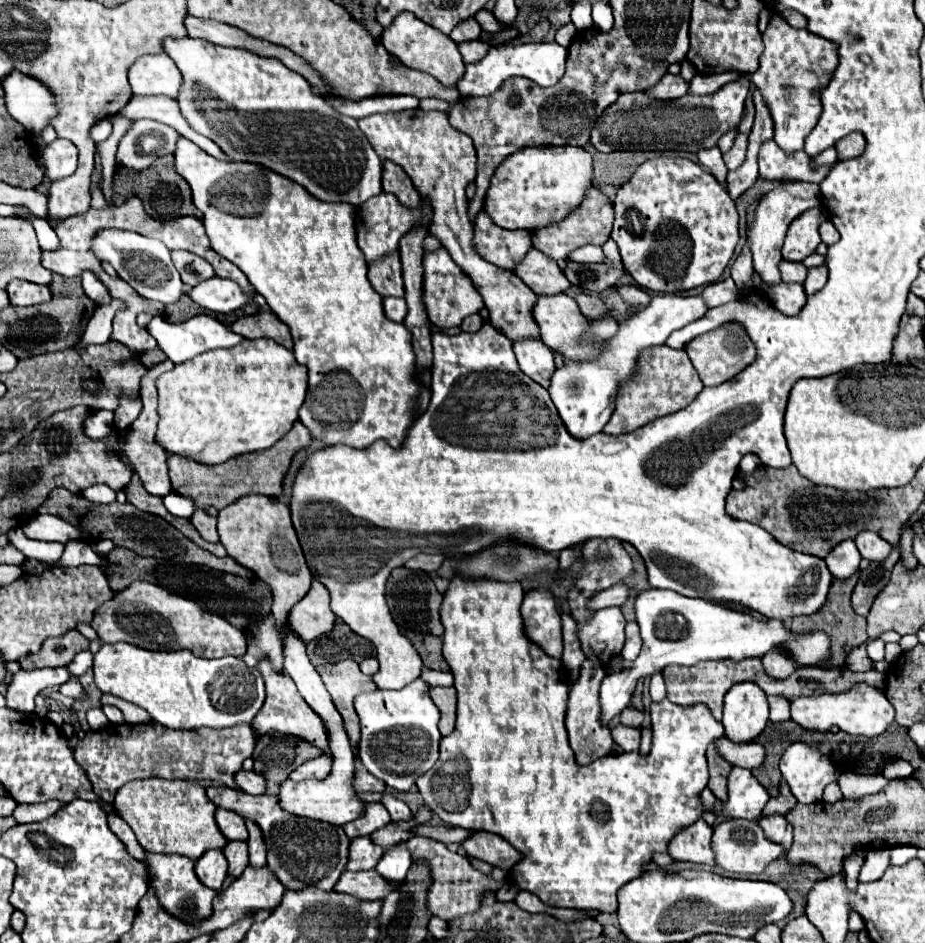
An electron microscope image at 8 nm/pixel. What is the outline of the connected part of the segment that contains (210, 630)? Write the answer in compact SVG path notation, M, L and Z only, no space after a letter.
M147 581L129 585L111 601L101 605L91 621L91 627L103 643L125 641L149 651L189 649L203 659L219 659L227 655L243 657L247 651L247 637L241 629L233 627L215 613L203 611L197 603Z

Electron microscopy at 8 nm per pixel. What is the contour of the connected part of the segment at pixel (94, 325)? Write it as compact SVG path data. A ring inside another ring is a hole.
M111 301L107 305L101 305L97 307L97 311L93 313L85 333L83 333L83 339L77 347L83 347L83 345L91 345L91 343L107 343L111 339L111 321L113 321L113 315L125 305L121 305L119 301Z

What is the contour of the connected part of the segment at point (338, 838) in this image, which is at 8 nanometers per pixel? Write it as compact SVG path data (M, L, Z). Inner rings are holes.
M211 785L207 787L207 797L217 807L233 809L233 813L241 815L243 819L251 819L261 827L267 845L267 867L285 889L299 891L311 885L317 885L324 891L333 889L335 881L345 869L349 849L349 837L343 833L341 827L323 821L295 817L279 807L277 795L249 795L239 789Z

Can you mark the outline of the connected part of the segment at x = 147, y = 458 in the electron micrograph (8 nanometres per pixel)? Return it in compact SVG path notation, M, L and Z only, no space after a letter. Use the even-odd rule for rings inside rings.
M163 361L155 367L149 369L149 373L141 379L141 401L143 401L143 411L139 413L139 417L133 421L131 429L127 429L127 441L125 441L125 455L127 459L133 463L133 471L141 477L145 489L151 495L167 495L173 489L169 489L169 467L167 467L167 455L165 449L161 449L155 441L155 433L157 433L157 387L155 381L161 373L167 373L169 369L173 369L175 363L173 361Z

